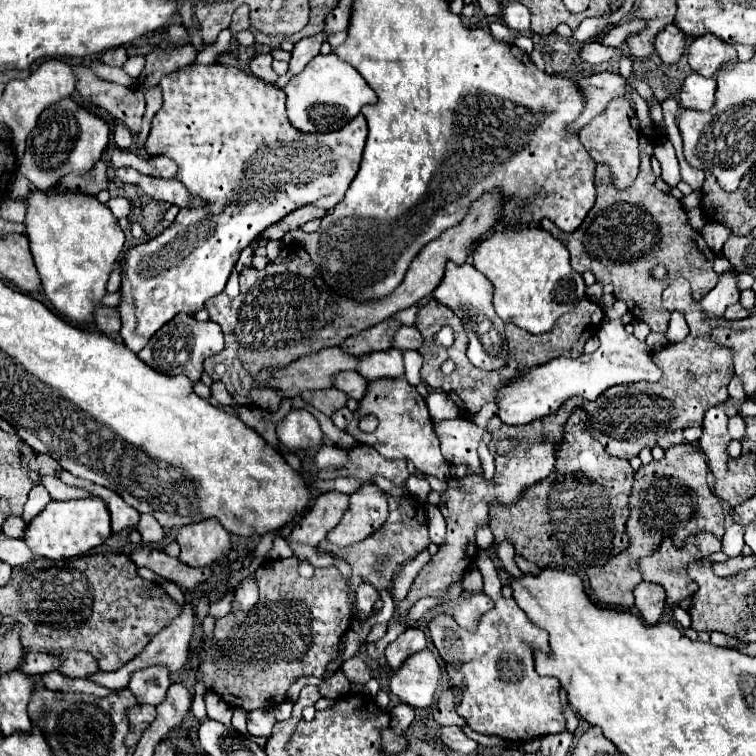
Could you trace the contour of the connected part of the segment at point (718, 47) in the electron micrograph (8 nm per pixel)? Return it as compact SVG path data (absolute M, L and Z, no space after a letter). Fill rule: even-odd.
M715 34L697 36L691 42L689 54L687 54L687 62L689 62L691 70L695 70L697 74L707 76L707 78L715 76L715 72L721 68L721 64L733 62L733 60L737 60L735 46L723 42Z

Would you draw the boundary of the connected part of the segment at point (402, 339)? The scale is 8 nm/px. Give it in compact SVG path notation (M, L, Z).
M401 326L401 330L397 330L397 338L393 342L393 347L399 350L419 350L423 344L425 344L425 338L417 328Z

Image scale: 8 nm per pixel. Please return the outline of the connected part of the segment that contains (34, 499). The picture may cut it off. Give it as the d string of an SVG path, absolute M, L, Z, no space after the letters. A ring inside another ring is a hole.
M40 484L35 486L29 495L27 502L24 505L23 514L21 517L26 523L29 523L45 506L51 501L51 497L45 487Z

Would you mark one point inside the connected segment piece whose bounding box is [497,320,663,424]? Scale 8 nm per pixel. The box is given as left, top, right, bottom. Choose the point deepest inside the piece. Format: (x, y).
(620, 359)

